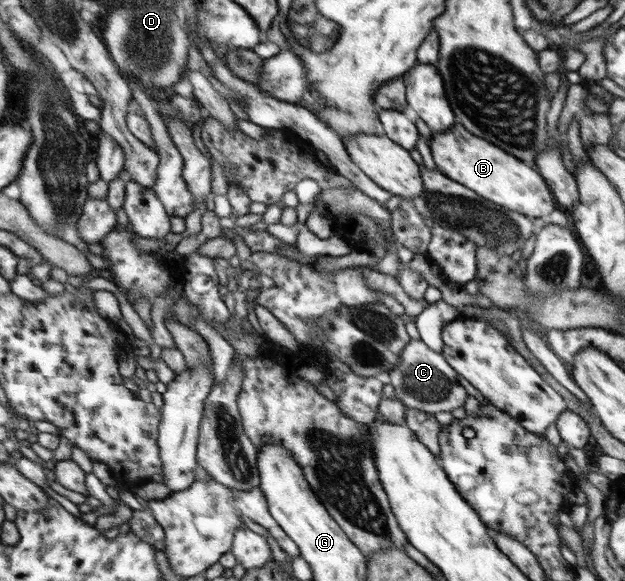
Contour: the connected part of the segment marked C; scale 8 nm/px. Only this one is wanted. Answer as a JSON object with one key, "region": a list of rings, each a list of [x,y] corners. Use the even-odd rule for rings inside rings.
{"region":[[[409,339],[409,343],[403,347],[400,360],[387,375],[394,387],[394,397],[403,402],[407,409],[418,409],[433,415],[439,411],[452,413],[463,407],[468,396],[457,379],[457,372],[447,363],[443,354],[431,350],[421,339]]]}

